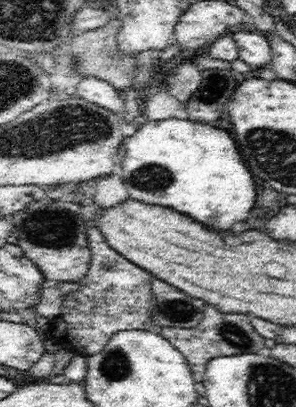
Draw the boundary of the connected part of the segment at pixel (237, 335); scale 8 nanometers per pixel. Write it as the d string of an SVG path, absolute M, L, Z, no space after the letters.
M206 305L197 326L163 327L161 335L188 361L195 382L203 382L206 365L215 358L232 357L239 354L256 354L265 348L264 337L260 337L250 325L250 317L244 313L220 313L214 305Z

